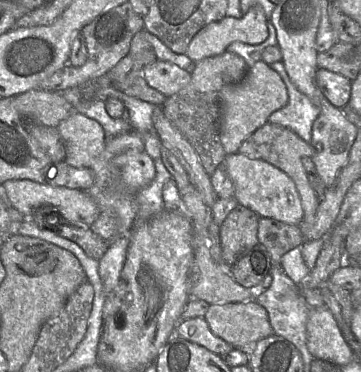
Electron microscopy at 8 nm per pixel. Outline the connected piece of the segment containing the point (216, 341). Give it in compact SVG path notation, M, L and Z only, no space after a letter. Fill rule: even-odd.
M195 317L178 320L174 330L176 334L199 344L218 355L223 355L231 351L234 346L222 338L216 336L210 329L204 317Z

